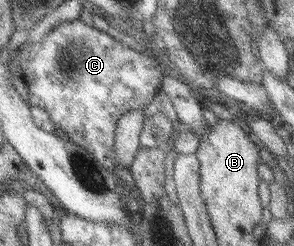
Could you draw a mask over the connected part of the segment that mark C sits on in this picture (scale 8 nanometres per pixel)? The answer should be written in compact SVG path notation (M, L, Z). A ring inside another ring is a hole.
M79 19L56 24L41 39L21 45L17 54L21 78L28 93L28 106L43 110L54 129L62 130L68 141L82 147L102 168L113 173L114 166L119 164L113 151L116 121L129 110L145 107L158 92L164 74L157 61L122 45L103 30L87 26Z

